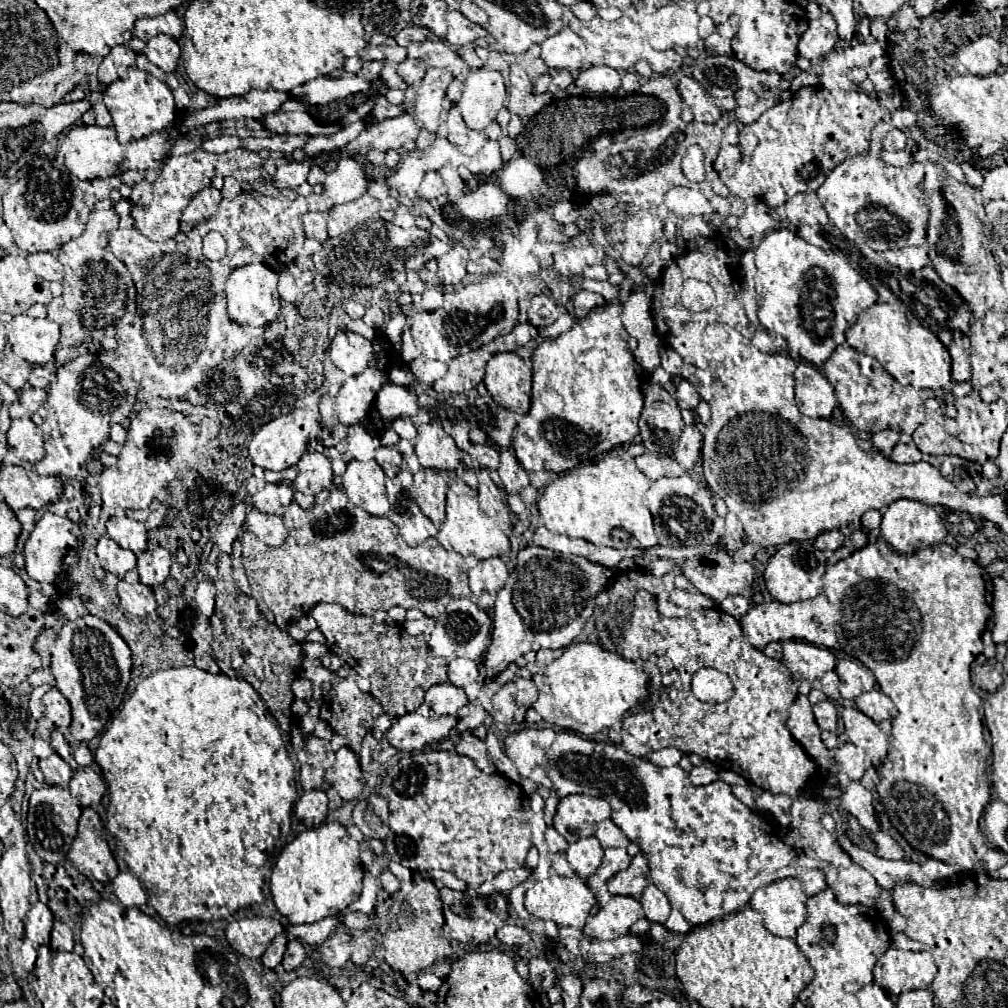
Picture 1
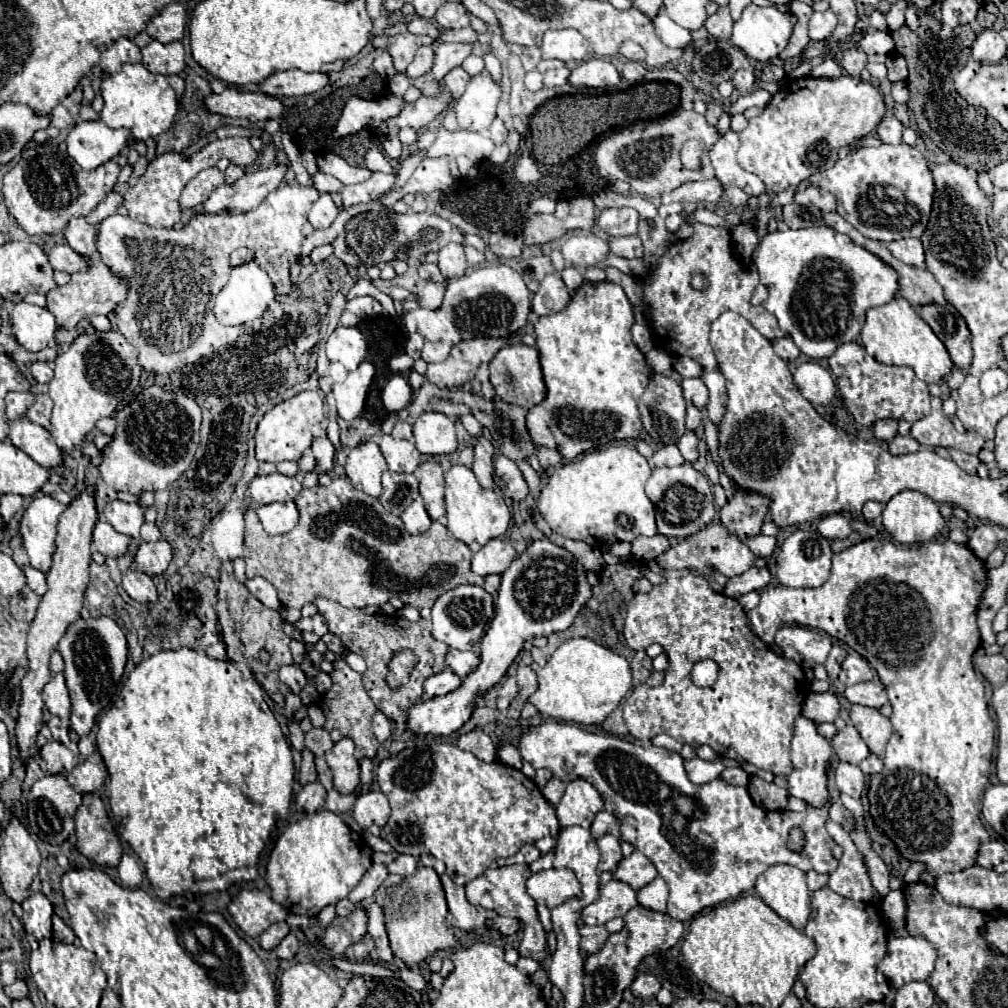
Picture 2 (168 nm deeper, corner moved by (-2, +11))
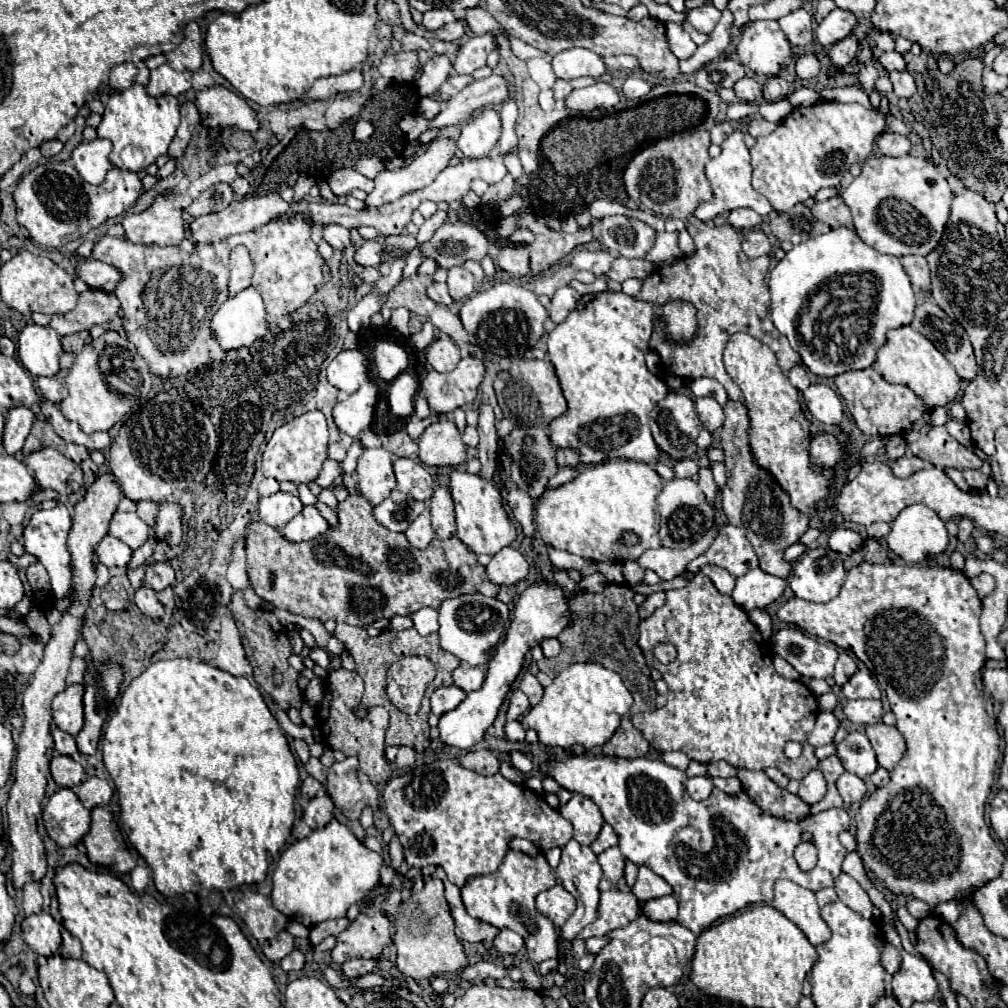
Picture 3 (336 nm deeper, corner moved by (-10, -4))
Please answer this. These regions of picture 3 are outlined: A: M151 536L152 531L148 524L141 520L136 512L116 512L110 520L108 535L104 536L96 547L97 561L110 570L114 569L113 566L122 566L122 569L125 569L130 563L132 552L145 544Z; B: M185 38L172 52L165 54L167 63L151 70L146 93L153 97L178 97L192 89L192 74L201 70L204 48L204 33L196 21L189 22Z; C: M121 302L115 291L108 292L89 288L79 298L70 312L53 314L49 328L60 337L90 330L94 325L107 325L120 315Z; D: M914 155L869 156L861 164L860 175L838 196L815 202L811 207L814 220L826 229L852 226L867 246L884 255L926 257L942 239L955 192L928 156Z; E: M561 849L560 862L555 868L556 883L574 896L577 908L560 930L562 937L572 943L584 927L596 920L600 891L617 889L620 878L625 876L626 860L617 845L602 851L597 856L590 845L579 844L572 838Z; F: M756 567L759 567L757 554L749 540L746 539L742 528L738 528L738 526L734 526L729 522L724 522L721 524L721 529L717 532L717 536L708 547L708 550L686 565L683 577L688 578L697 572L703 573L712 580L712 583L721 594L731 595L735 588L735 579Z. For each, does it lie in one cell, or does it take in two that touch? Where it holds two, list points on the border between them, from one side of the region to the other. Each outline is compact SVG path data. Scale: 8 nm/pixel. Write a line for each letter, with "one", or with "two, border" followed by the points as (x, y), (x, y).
A: two, border (109, 533), (123, 541), (133, 550)
B: two, border (167, 62), (173, 69), (178, 71), (189, 70), (192, 73)
C: one
D: two, border (839, 194), (850, 212), (852, 225)
E: two, border (598, 856), (598, 863), (602, 872), (598, 883), (599, 891)
F: two, border (697, 571), (706, 563), (713, 563), (723, 567), (735, 578)

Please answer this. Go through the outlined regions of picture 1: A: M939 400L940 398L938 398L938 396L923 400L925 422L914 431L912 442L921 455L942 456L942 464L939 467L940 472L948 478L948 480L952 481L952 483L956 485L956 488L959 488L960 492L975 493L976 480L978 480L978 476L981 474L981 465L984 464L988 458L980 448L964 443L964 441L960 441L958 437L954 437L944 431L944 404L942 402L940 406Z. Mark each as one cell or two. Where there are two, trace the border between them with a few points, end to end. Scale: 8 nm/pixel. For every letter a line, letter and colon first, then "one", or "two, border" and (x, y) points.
A: two, border (942, 456), (944, 454), (958, 455), (981, 464)

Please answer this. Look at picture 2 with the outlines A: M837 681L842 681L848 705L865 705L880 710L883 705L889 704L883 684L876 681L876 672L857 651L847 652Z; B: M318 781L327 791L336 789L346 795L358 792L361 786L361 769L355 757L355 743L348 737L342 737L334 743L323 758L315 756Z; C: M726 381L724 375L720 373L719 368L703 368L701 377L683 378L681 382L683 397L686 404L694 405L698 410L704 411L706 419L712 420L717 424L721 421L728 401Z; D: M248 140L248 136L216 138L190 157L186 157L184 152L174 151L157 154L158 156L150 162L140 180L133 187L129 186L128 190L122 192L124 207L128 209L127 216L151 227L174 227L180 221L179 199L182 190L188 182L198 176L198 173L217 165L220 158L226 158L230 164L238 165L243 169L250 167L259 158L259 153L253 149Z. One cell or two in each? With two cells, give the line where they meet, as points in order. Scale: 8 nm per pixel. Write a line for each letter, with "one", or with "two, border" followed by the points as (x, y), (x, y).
A: two, border (875, 679), (864, 680), (843, 687)
B: two, border (324, 757), (332, 774), (332, 784), (335, 787)
C: two, border (700, 378), (708, 392), (704, 410)
D: one

